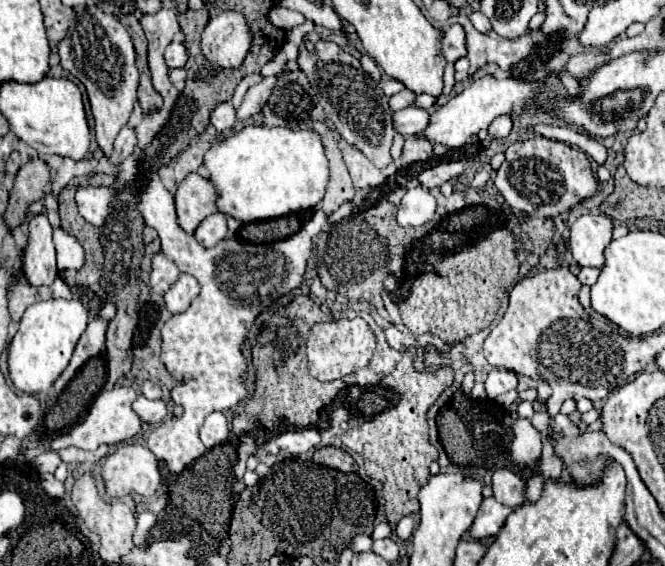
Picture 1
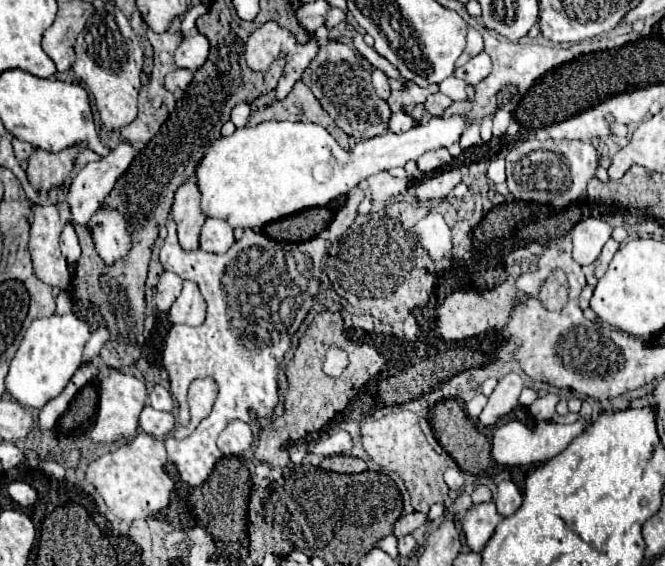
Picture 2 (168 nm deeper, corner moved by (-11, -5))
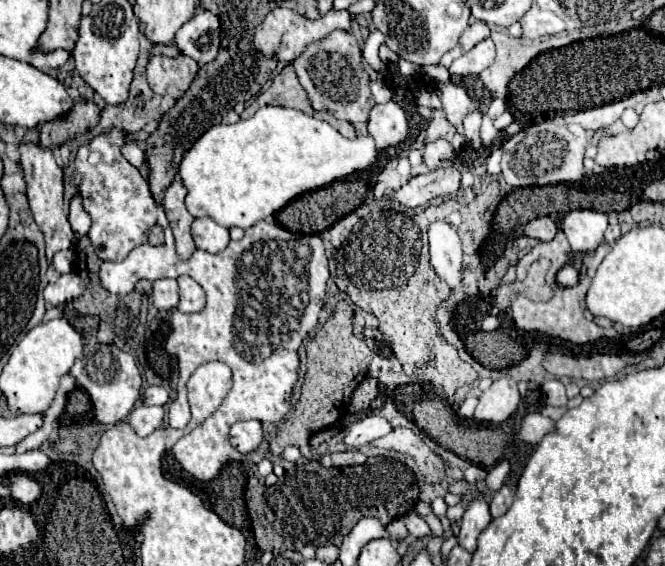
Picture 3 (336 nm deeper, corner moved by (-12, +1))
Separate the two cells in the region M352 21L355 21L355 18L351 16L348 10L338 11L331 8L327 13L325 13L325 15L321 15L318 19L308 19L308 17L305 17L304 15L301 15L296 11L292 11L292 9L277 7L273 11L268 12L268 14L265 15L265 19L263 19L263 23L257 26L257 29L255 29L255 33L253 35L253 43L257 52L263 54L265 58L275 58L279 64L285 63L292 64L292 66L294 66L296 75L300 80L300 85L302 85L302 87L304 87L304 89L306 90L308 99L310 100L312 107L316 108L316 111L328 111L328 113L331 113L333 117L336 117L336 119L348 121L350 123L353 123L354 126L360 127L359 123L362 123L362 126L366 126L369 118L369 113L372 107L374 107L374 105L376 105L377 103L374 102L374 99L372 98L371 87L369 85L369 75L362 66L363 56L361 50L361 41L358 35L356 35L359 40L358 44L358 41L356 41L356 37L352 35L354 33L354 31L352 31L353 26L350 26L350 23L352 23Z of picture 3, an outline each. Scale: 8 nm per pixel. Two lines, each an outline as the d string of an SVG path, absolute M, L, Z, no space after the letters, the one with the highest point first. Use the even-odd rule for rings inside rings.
M277 7L273 11L268 12L263 19L263 23L257 26L253 35L253 43L257 52L260 52L265 58L275 58L279 64L292 64L296 57L302 54L304 49L315 42L320 42L334 30L352 30L350 23L355 21L348 10L338 11L329 9L325 15L321 15L318 19L308 19L304 15L287 9Z
M343 29L332 31L326 38L320 39L320 42L308 45L302 54L292 62L292 66L294 66L296 75L300 80L300 85L306 90L308 99L312 107L316 108L316 111L328 111L336 119L348 121L353 123L354 126L360 127L359 123L362 123L362 126L366 126L369 113L377 103L372 98L369 75L362 66L361 41L358 35L356 35L359 40L358 44L356 37L352 35L353 33L354 31L352 30Z

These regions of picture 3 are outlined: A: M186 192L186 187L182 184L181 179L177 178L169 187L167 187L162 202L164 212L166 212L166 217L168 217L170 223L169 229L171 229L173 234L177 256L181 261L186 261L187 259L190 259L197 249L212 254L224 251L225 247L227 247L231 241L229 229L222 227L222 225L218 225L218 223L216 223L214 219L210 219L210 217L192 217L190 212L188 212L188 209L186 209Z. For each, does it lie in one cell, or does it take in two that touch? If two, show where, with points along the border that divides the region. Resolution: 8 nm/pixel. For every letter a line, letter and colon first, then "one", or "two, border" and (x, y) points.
A: two, border (194, 218), (190, 225), (190, 234), (197, 248)

